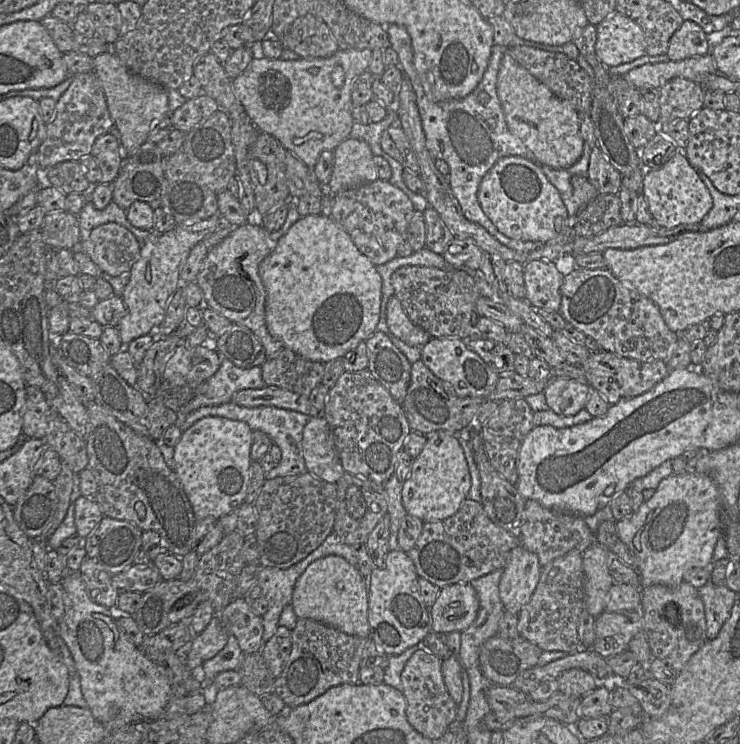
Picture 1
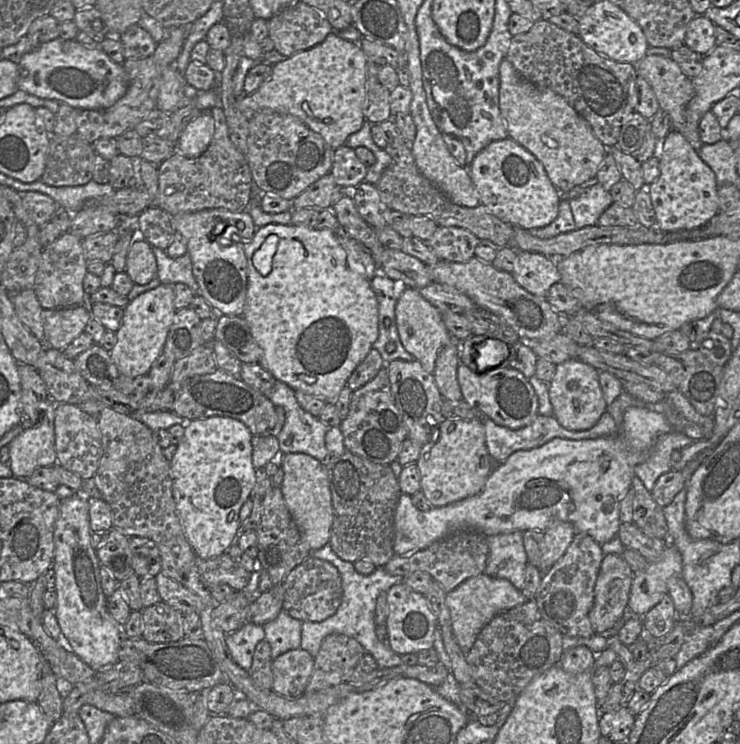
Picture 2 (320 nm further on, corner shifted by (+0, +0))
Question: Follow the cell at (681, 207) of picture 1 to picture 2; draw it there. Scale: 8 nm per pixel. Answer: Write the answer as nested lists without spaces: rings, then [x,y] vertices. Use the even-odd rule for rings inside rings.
[[[675,129],[660,142],[658,156],[660,174],[647,186],[657,217],[657,228],[663,232],[703,228],[720,212],[719,186],[714,171]]]

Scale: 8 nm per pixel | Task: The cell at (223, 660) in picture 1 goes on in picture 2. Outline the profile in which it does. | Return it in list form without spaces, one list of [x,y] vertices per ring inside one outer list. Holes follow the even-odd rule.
[[[242,624],[240,628],[226,635],[225,642],[233,660],[243,669],[249,671],[252,665],[256,645],[265,638],[262,625]]]

